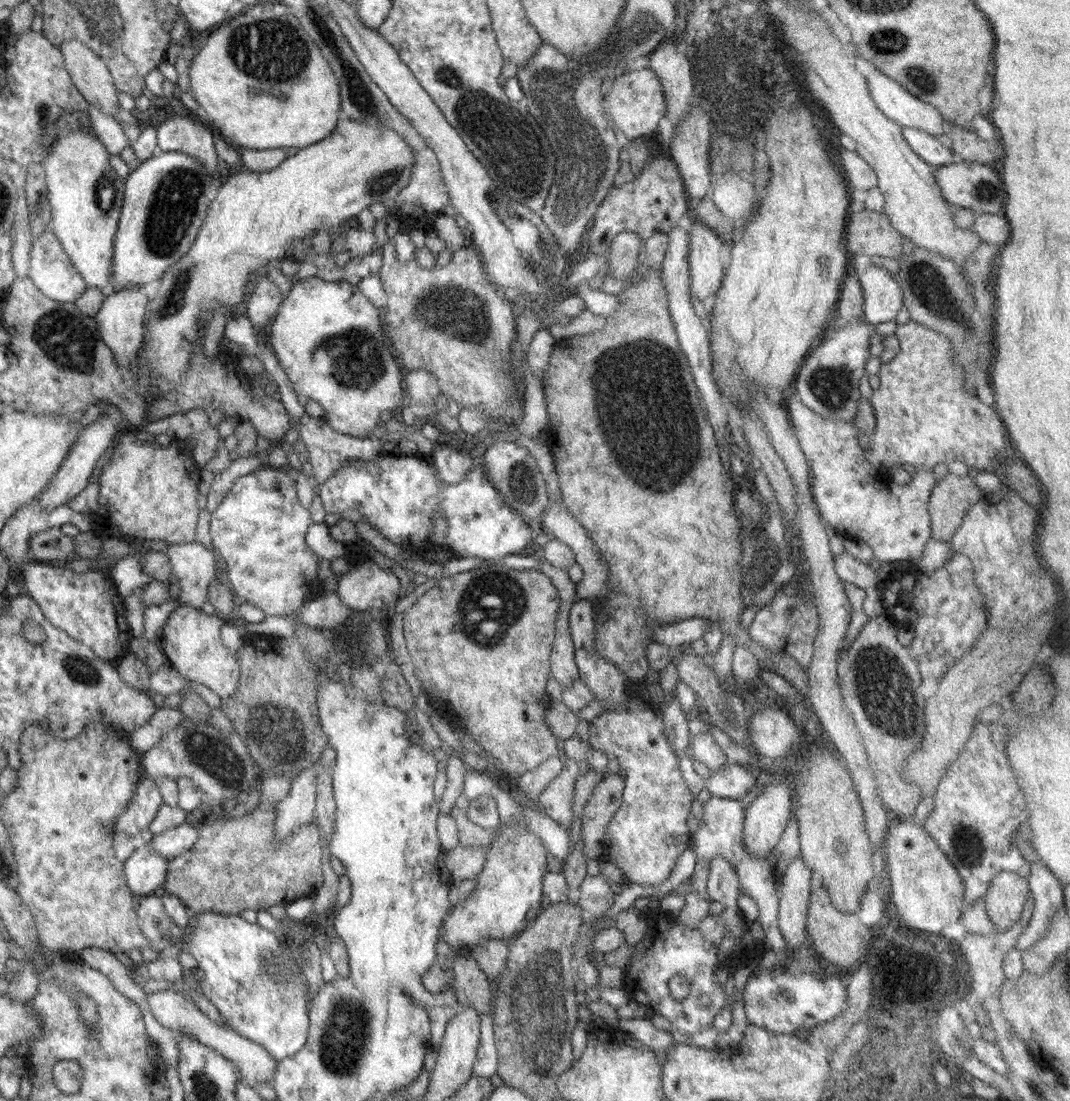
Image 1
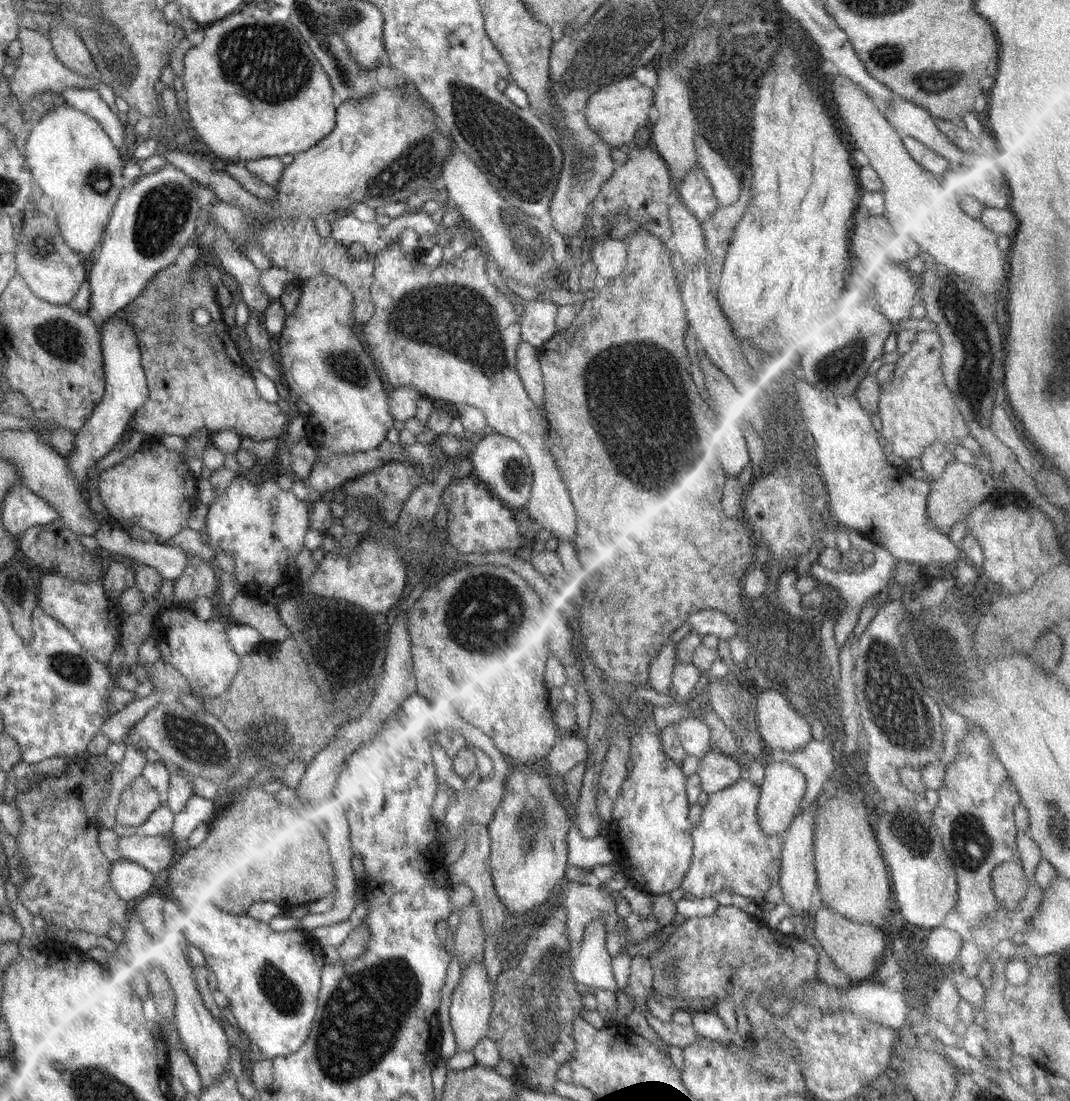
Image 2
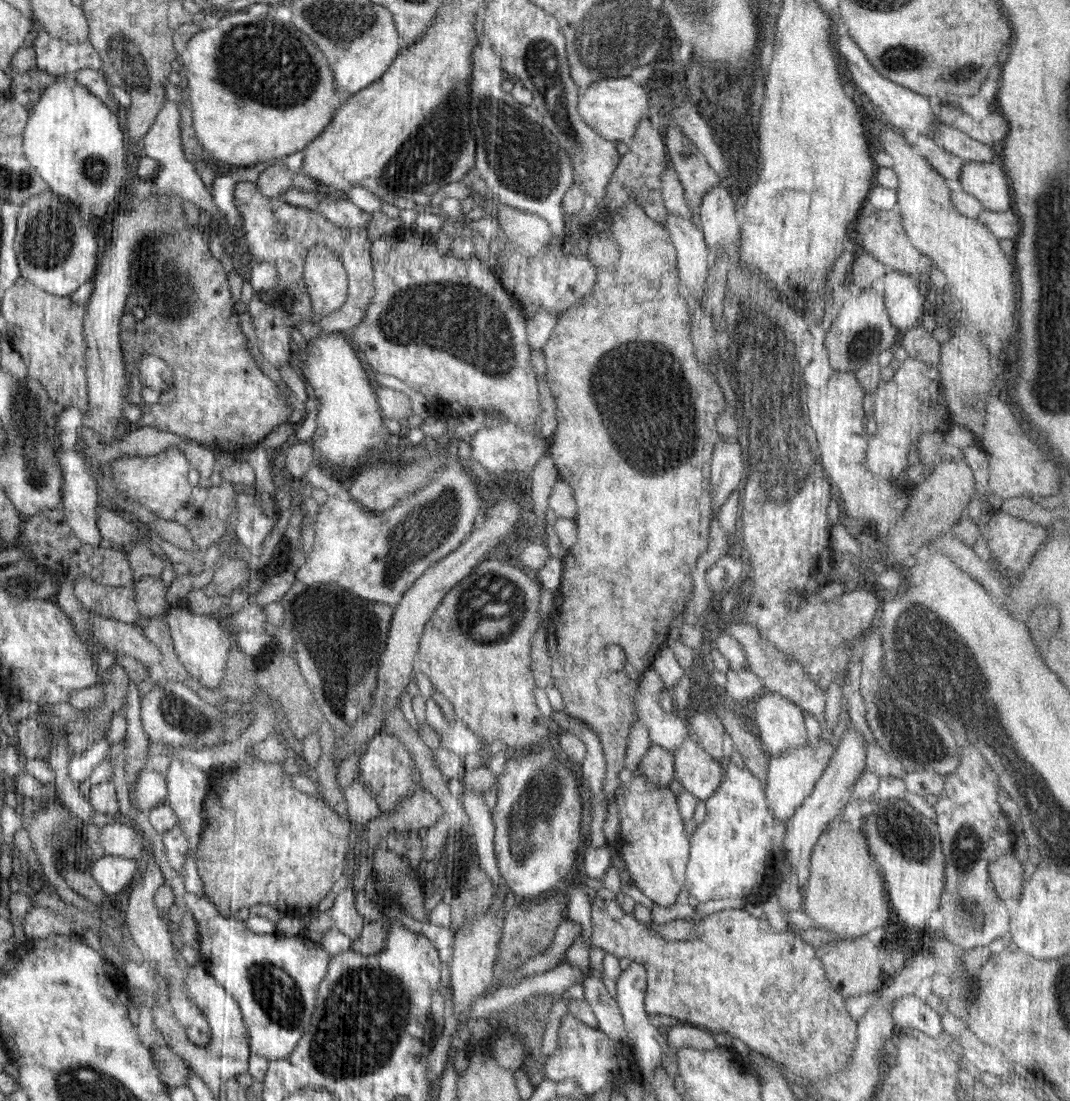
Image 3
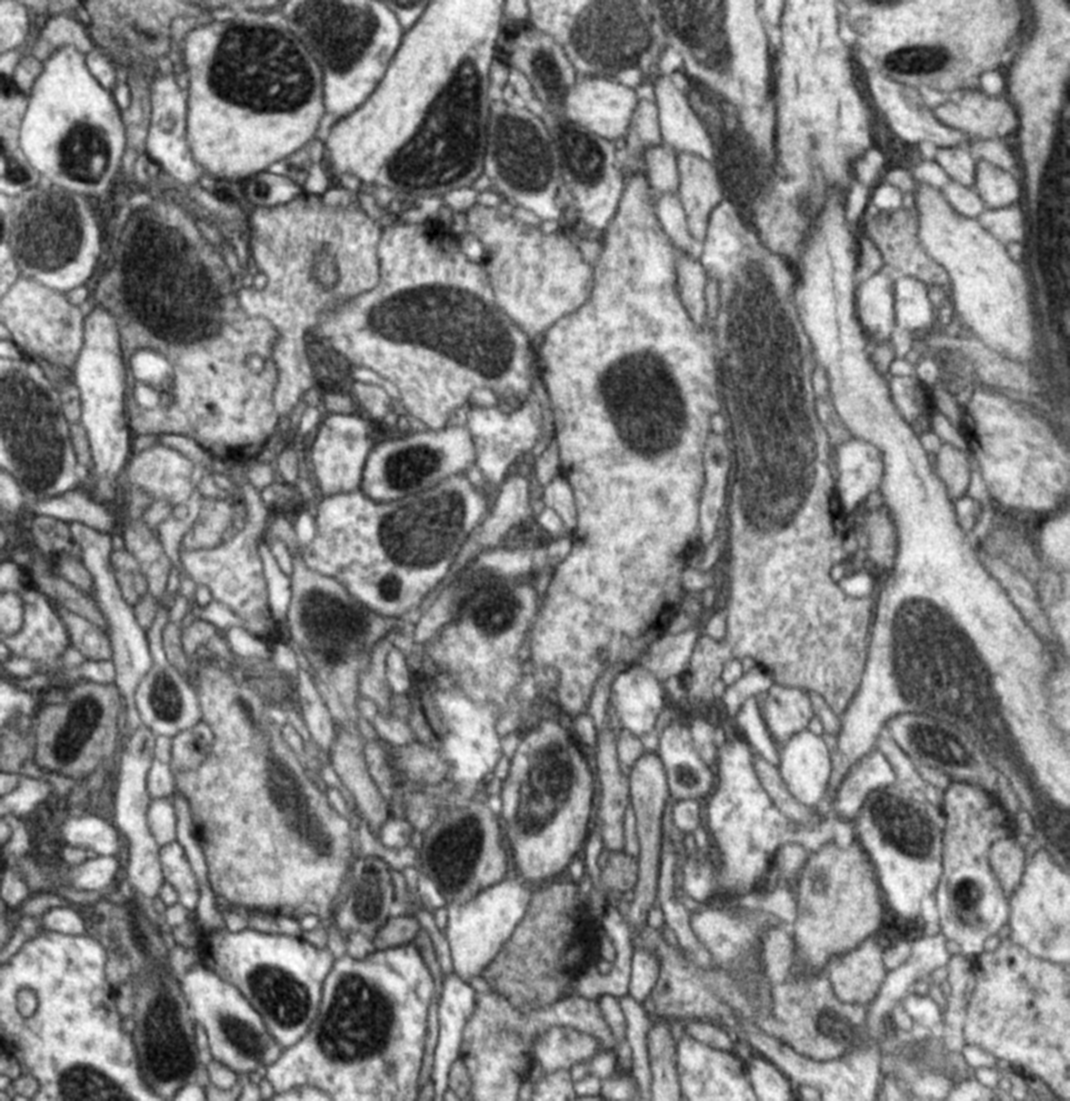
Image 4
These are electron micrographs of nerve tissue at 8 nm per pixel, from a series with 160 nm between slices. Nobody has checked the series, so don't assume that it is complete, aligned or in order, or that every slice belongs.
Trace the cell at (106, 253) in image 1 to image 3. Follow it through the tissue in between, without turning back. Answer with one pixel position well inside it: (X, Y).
(72, 140)

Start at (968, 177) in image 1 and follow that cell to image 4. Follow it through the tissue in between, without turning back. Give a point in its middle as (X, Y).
(998, 189)

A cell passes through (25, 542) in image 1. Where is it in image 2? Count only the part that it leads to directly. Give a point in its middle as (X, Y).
(24, 510)

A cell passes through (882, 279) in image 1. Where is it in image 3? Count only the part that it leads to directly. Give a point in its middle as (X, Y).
(904, 297)

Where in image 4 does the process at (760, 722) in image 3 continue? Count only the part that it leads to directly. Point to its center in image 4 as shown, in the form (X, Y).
(787, 711)

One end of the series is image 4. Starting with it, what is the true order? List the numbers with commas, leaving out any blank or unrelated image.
4, 3, 2, 1

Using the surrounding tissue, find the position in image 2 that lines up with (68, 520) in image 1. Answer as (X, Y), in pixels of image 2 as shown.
(64, 524)

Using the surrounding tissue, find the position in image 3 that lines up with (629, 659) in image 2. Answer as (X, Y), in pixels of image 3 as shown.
(625, 663)

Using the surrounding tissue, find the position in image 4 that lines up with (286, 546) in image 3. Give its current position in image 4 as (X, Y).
(286, 546)

